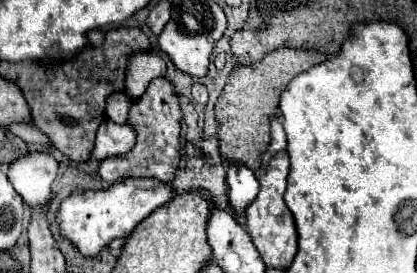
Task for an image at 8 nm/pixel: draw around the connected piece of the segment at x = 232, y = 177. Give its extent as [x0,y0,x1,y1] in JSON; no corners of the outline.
[227,163,259,215]

